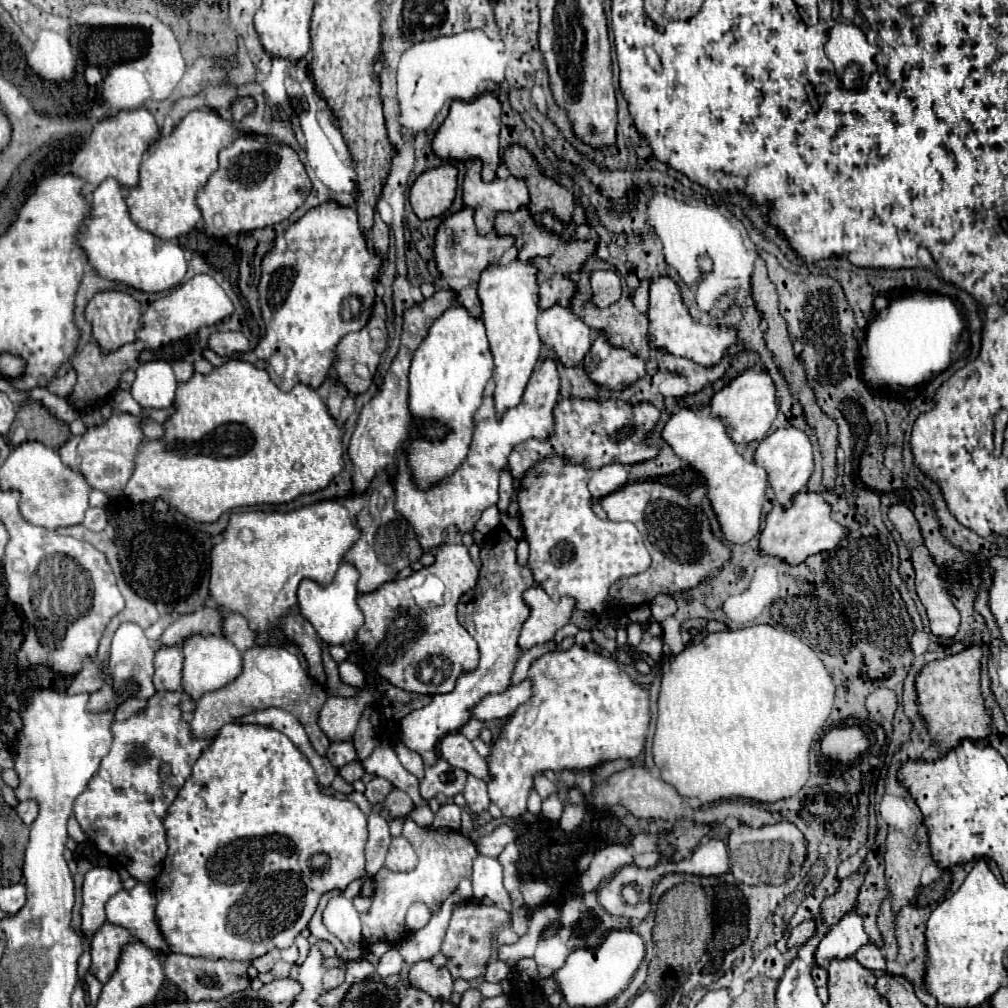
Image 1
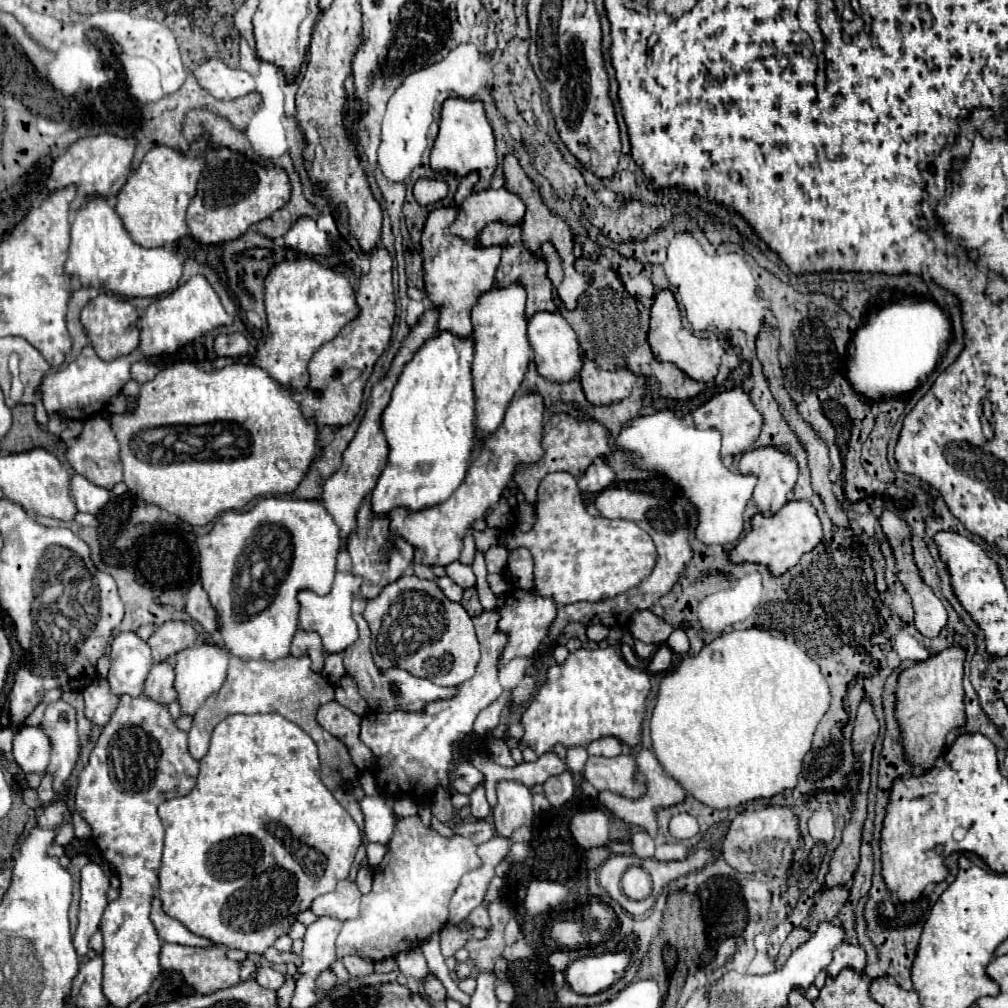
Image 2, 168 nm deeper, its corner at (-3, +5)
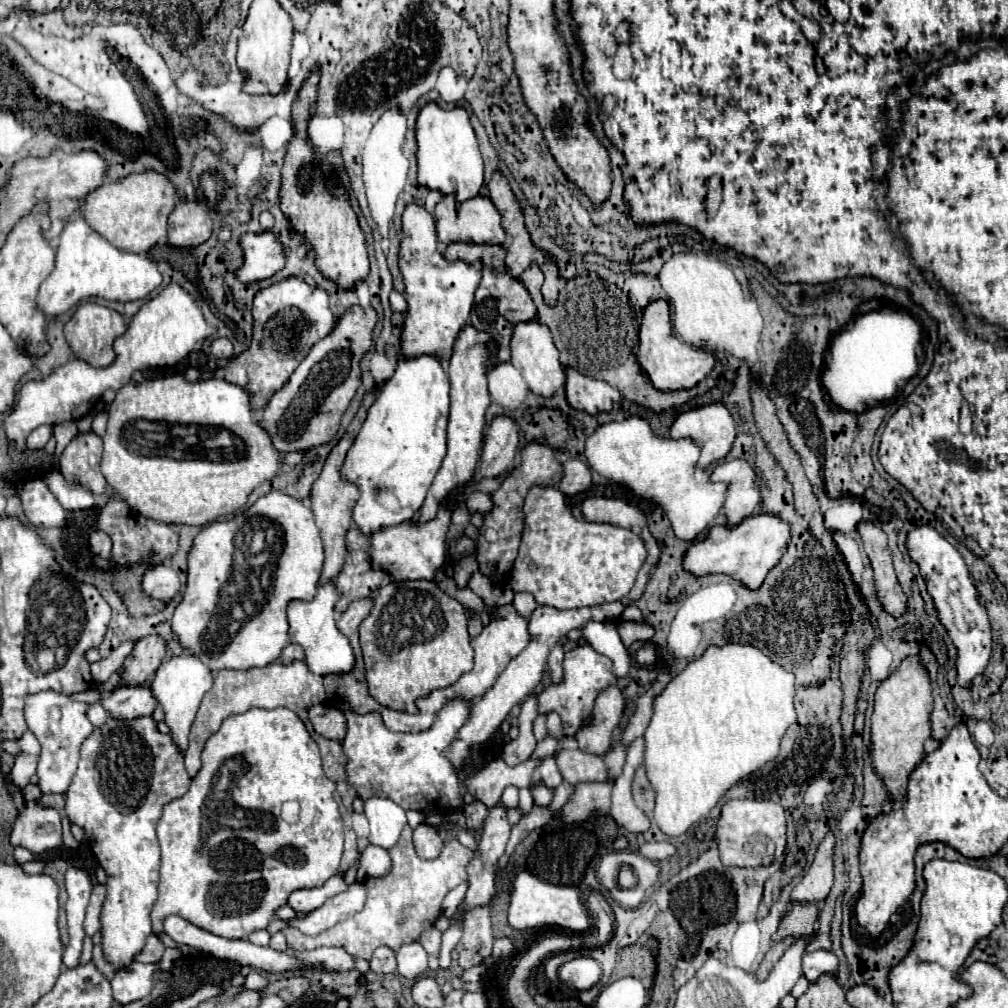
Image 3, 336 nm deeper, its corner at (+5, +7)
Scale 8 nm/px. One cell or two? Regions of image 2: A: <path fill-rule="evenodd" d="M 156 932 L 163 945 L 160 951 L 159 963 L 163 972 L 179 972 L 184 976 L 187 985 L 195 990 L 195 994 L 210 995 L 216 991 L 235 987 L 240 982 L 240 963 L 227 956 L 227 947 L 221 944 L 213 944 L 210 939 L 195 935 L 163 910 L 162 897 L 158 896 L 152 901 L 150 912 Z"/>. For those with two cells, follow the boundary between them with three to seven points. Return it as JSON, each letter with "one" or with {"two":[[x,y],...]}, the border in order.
{"A":{"two":[[163,942],[200,947],[213,945]]}}

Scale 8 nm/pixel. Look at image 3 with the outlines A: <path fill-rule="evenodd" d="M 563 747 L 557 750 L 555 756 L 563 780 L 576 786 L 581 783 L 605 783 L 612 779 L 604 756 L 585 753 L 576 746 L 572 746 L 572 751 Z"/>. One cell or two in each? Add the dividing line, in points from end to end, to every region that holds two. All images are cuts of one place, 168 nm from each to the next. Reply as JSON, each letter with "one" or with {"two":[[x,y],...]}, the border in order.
{"A":"one"}

